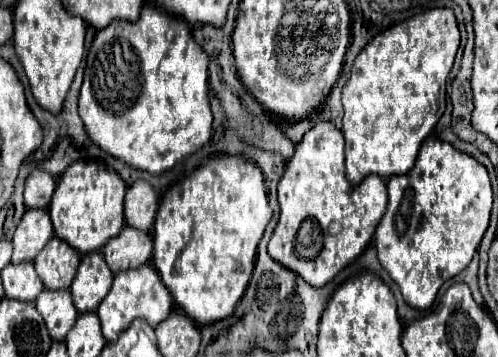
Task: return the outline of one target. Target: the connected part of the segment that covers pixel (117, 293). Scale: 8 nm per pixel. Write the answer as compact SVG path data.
M143 264L141 268L135 270L123 270L115 274L111 292L103 298L103 302L97 308L97 316L101 320L101 330L105 340L117 340L117 336L135 320L135 318L145 318L151 326L157 326L161 320L167 318L171 312L173 298L167 292L167 286L159 280L159 274L155 272L153 266Z

